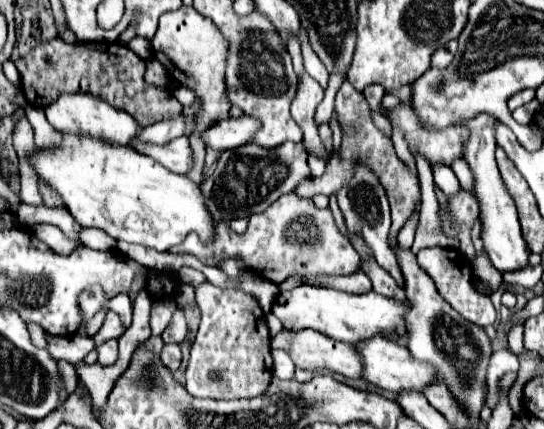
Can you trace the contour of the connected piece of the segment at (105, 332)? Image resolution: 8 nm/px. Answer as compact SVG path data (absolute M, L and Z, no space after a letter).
M109 311L107 317L105 317L103 327L99 329L99 333L97 333L93 339L95 339L97 345L101 345L101 343L105 343L105 341L109 341L109 339L119 339L119 337L123 335L123 331L125 331L125 327L123 327L121 319L117 317L117 313Z

